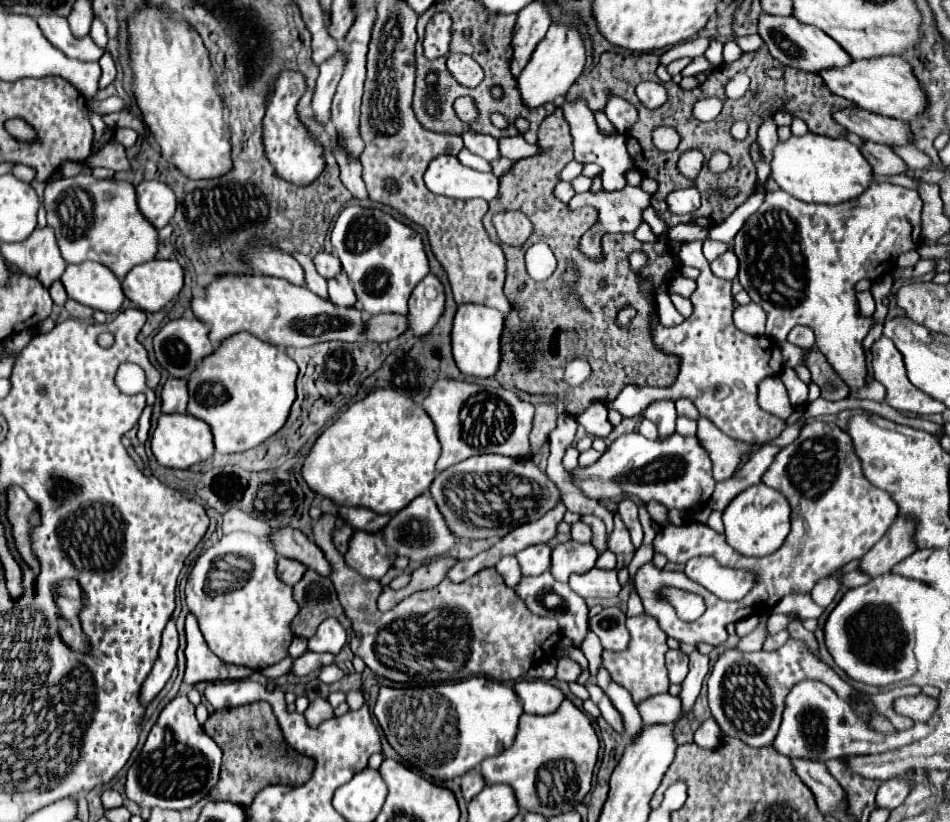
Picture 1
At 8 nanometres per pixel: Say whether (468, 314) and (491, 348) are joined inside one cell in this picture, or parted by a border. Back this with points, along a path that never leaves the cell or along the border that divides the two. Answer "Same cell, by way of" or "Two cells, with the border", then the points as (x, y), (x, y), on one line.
Same cell, by way of (495, 343)

